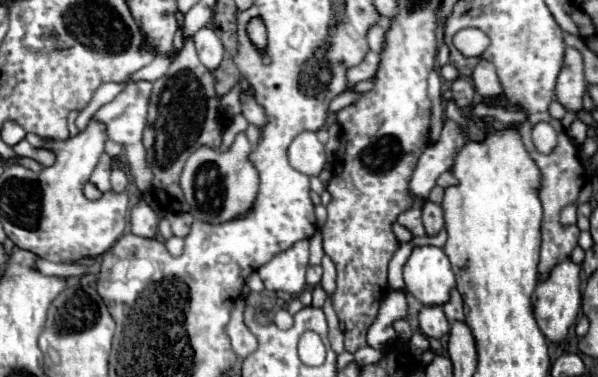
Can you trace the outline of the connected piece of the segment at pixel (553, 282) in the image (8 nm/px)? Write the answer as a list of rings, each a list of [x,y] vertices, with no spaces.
[[[564,260],[560,264],[554,266],[554,270],[550,272],[548,280],[540,282],[534,290],[532,296],[532,306],[534,306],[534,316],[538,322],[538,328],[542,330],[542,334],[546,336],[546,340],[560,344],[566,336],[570,326],[578,320],[578,312],[580,312],[580,268],[572,262],[572,260]]]

